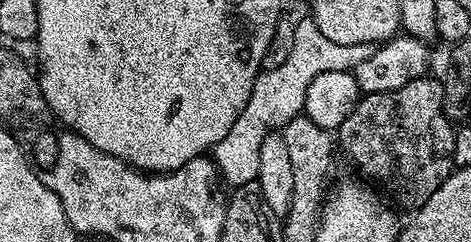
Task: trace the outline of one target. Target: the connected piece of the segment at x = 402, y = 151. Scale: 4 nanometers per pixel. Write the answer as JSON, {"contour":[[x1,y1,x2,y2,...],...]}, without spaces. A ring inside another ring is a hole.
{"contour":[[426,74,415,78,411,82,407,82,407,86,399,86,399,90,391,90,390,92,367,92,361,97,361,101,355,106,355,110,351,110,351,114,347,114,347,118,341,124,341,127,336,129,335,136,339,141,339,148,345,151,345,156,366,176,366,181,372,182,374,185,382,184,403,207,408,210,416,209,427,198,431,198,431,194,435,194,435,190,439,190,441,183,455,170,453,163,453,151,455,150,455,124,454,121,445,117,443,111,443,86,441,80,435,78,432,80,432,75]]}

